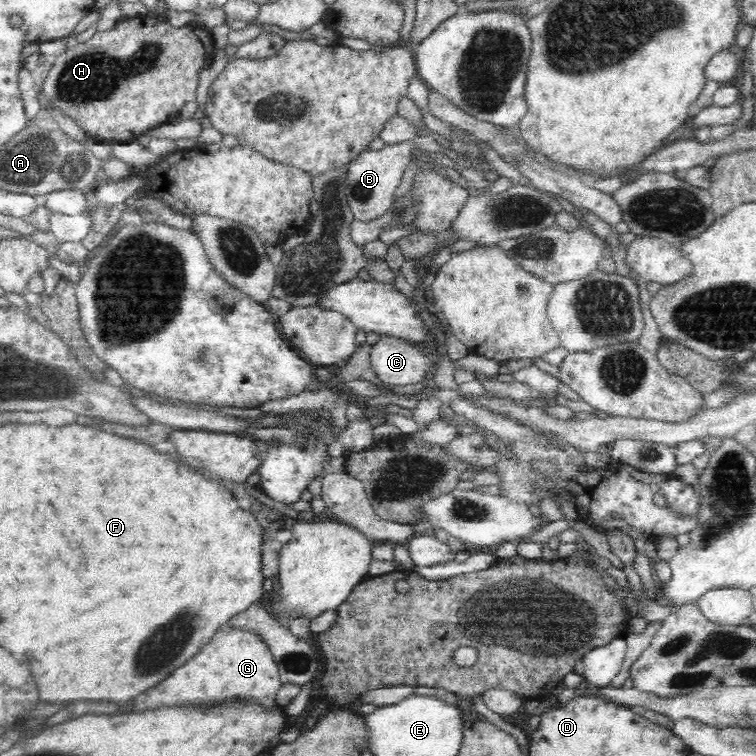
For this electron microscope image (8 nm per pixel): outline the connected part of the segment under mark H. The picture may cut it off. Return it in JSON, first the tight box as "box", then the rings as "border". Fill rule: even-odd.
{"box":[41,14,215,144],"border":[[[150,14],[122,17],[112,29],[96,31],[90,39],[57,56],[41,86],[43,100],[74,119],[92,139],[109,144],[132,142],[152,126],[168,122],[186,102],[195,100],[199,73],[209,66],[215,51],[215,42],[206,28],[195,24],[176,28],[164,17]]]}

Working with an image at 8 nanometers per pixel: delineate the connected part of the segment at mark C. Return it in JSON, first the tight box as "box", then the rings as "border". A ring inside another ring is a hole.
{"box":[371,335,435,386],"border":[[[393,335],[372,337],[371,367],[386,384],[406,386],[432,375],[435,362],[414,344]]]}

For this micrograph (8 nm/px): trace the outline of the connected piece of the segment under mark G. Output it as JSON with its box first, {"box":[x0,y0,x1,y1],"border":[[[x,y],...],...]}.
{"box":[134,627,282,712],"border":[[[232,627],[228,632],[218,629],[208,644],[198,654],[192,655],[184,666],[176,668],[158,686],[136,696],[134,710],[142,712],[148,710],[148,706],[190,705],[192,702],[216,705],[216,702],[236,698],[260,702],[260,705],[269,707],[276,700],[276,693],[282,684],[274,655],[260,634],[238,627]]]}

